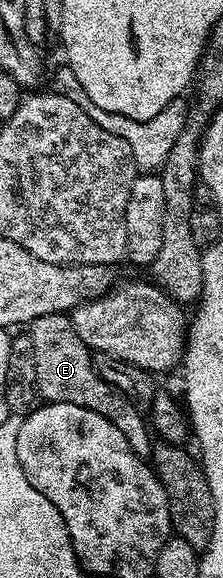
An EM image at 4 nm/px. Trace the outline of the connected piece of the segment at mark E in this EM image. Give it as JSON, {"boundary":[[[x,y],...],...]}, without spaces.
{"boundary":[[[63,313],[37,317],[29,324],[29,334],[33,341],[33,361],[37,369],[40,396],[48,403],[72,403],[85,409],[93,409],[93,413],[101,413],[106,419],[113,421],[113,425],[117,425],[121,433],[125,433],[125,441],[129,441],[133,453],[141,457],[150,456],[153,438],[151,439],[152,432],[144,412],[130,399],[126,399],[117,388],[102,379],[93,359],[91,363],[92,352],[71,328],[70,318]]]}

